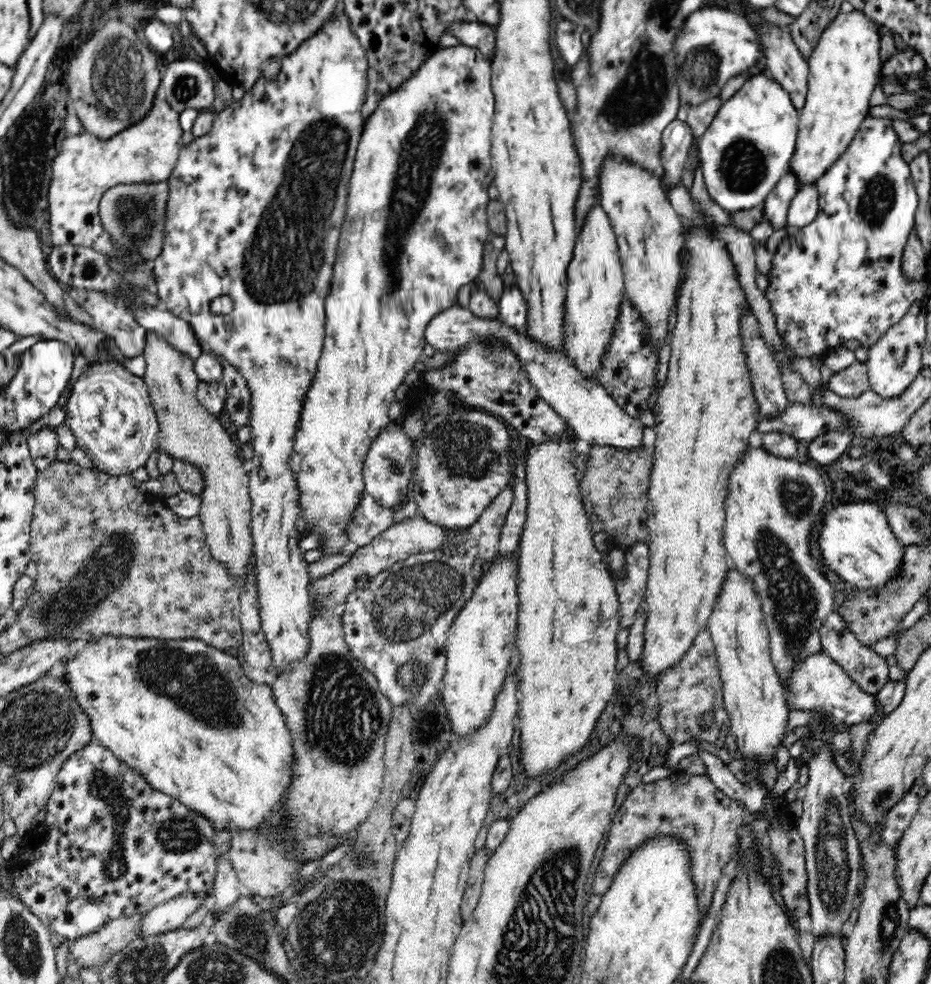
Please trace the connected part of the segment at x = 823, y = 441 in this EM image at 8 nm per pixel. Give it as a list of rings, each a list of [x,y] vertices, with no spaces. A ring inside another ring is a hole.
[[[828,432],[809,441],[807,452],[813,462],[826,466],[836,462],[850,446],[852,435],[845,432]]]

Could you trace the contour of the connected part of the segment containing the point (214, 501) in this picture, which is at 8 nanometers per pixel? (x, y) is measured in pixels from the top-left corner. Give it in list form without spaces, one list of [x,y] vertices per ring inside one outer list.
[[[149,331],[144,349],[146,370],[142,378],[146,383],[152,406],[156,411],[160,432],[161,451],[184,462],[195,464],[204,477],[204,492],[200,494],[200,520],[206,543],[214,557],[226,563],[236,575],[239,586],[252,556],[251,500],[247,465],[242,463],[236,445],[217,416],[210,414],[198,400],[198,383],[195,363],[174,350],[161,336]]]

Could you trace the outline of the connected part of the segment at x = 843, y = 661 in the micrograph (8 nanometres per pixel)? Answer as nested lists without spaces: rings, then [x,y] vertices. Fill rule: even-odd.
[[[832,612],[826,618],[824,627],[821,629],[820,640],[824,653],[842,667],[842,669],[848,673],[848,676],[858,684],[864,692],[876,696],[881,688],[884,688],[884,684],[891,680],[891,665],[888,665],[885,658],[876,654],[874,649],[868,649],[866,645],[861,644],[860,639],[856,637],[851,627],[838,612]]]

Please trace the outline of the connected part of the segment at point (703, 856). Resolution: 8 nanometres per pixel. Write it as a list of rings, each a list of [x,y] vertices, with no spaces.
[[[677,772],[677,777],[672,780],[641,781],[614,813],[610,830],[604,839],[606,845],[603,856],[594,876],[594,893],[601,896],[608,890],[612,877],[618,873],[618,868],[626,862],[635,846],[641,845],[648,837],[668,833],[682,837],[688,843],[693,861],[692,877],[696,883],[703,919],[708,912],[720,870],[734,857],[738,826],[744,821],[753,822],[756,815],[749,812],[740,801],[730,799],[716,789],[705,774],[685,775]]]

